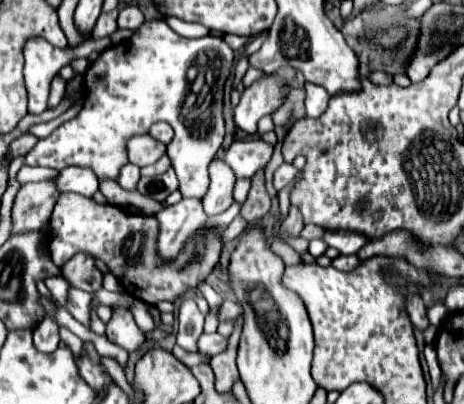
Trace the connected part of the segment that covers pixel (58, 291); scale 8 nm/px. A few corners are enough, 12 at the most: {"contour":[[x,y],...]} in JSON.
{"contour":[[63,277],[45,279],[51,297],[67,307],[69,283]]}

